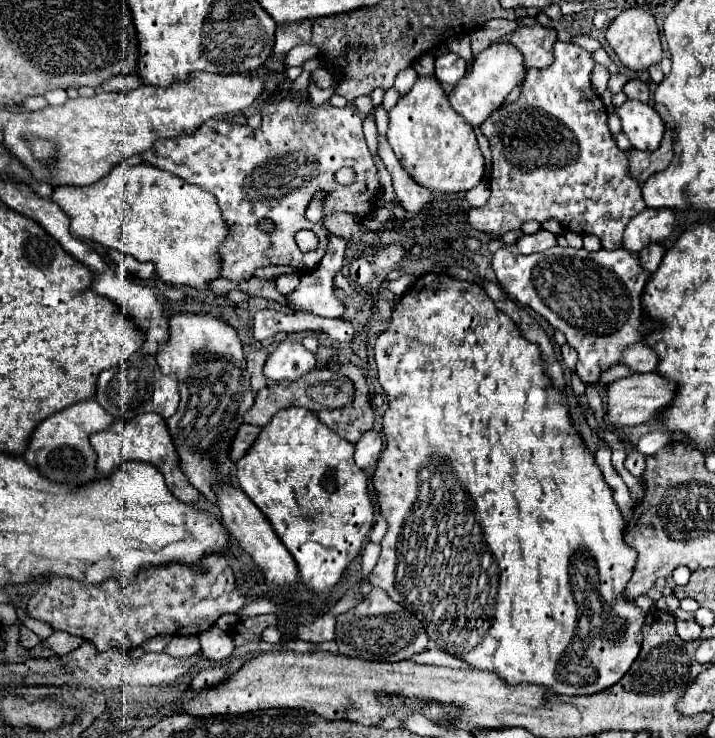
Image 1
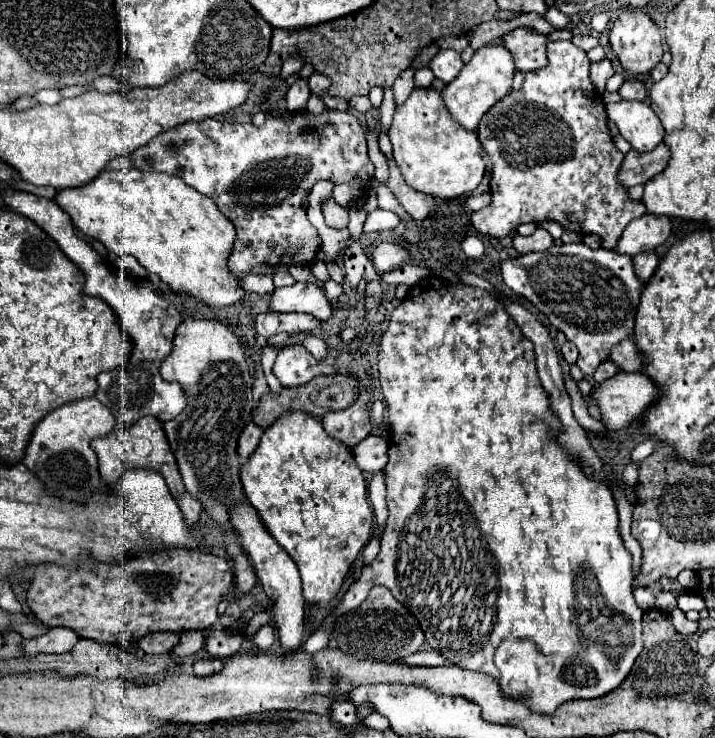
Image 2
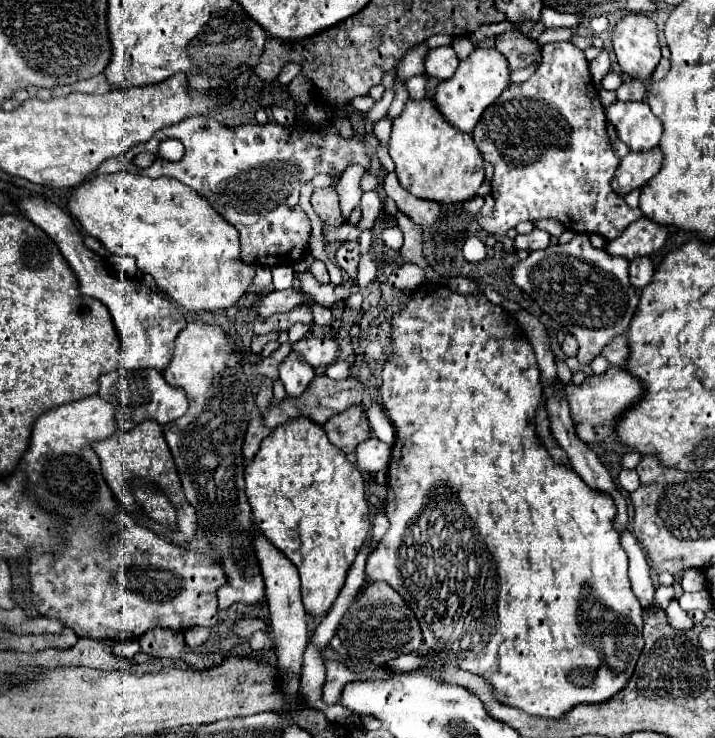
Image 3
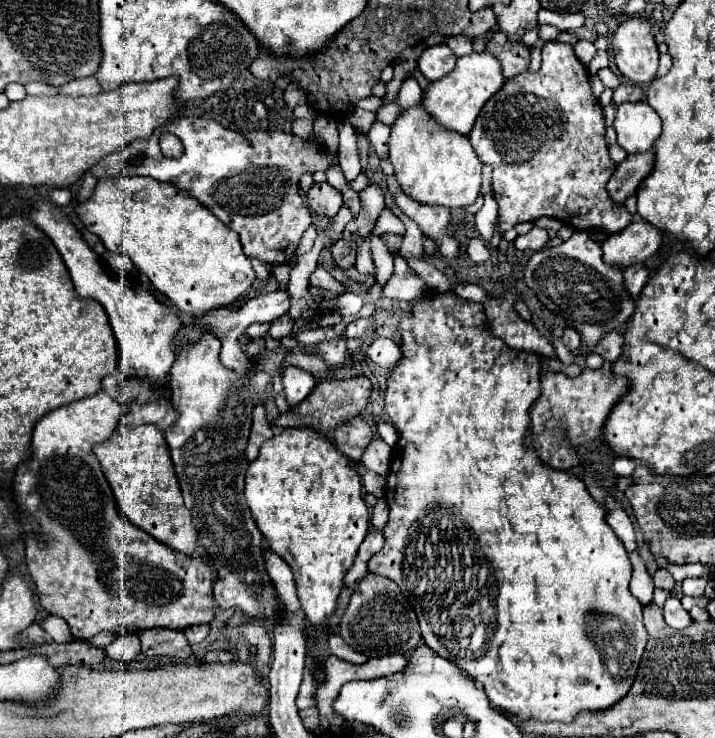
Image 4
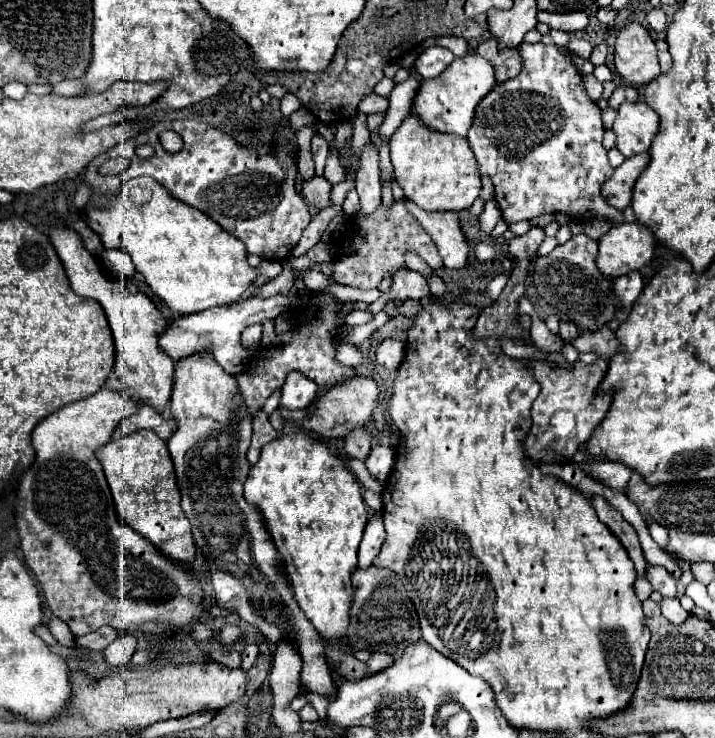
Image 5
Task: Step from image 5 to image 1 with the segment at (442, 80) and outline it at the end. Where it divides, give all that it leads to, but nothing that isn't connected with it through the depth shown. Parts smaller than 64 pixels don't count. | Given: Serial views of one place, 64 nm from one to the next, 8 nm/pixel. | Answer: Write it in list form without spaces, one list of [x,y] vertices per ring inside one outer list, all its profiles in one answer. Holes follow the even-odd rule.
[[[498,42],[490,44],[484,52],[480,52],[474,60],[472,72],[466,72],[466,76],[454,86],[450,92],[450,104],[460,112],[472,126],[482,124],[496,108],[502,106],[504,98],[516,88],[522,86],[526,76],[524,56],[520,56],[520,50],[512,46],[510,42]]]

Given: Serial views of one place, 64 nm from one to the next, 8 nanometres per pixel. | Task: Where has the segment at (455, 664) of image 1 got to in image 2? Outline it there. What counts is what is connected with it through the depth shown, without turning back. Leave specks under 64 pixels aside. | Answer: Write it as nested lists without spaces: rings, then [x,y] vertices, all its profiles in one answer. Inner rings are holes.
[[[420,650],[420,652],[404,658],[402,662],[408,664],[408,666],[444,666],[446,664],[446,658],[440,656],[434,650]]]

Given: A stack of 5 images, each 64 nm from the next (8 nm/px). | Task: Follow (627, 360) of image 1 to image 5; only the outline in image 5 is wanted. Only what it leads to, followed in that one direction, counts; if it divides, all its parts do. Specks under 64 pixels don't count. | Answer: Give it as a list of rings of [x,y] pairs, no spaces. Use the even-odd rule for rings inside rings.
[[[602,328],[596,332],[584,332],[580,334],[574,344],[572,344],[578,352],[596,352],[598,356],[604,358],[612,358],[618,350],[618,340],[616,340],[616,332],[612,328]]]

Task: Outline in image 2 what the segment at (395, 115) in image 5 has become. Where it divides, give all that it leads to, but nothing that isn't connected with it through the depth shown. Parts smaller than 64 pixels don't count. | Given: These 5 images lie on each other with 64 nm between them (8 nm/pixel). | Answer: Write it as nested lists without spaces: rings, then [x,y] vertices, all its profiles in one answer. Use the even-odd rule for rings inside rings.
[[[422,66],[422,68],[416,70],[416,76],[414,76],[416,86],[422,86],[422,88],[424,88],[424,86],[432,84],[432,80],[434,80],[434,74],[432,74],[430,66]]]

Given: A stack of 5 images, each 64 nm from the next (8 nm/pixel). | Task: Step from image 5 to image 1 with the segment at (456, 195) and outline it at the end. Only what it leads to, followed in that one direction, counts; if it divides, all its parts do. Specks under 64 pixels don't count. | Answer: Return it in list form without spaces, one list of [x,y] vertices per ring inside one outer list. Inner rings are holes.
[[[418,76],[408,94],[390,110],[388,144],[404,170],[422,186],[438,192],[460,192],[480,184],[484,174],[484,156],[480,152],[472,126],[450,106],[448,94],[436,76]]]

